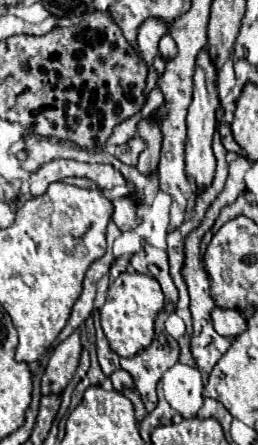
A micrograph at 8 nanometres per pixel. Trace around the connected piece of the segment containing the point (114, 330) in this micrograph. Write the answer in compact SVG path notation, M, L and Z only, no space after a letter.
M120 273L110 285L104 307L100 309L100 321L104 335L120 357L132 357L154 339L154 321L164 307L164 293L154 277L142 273Z

